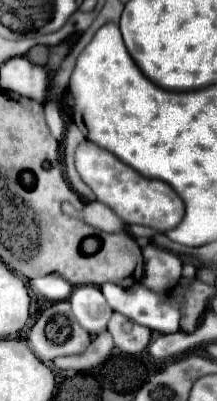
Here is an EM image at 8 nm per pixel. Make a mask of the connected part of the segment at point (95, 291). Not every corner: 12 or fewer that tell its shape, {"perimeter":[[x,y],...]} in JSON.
{"perimeter":[[75,286],[77,322],[97,336],[113,314],[97,286]]}

